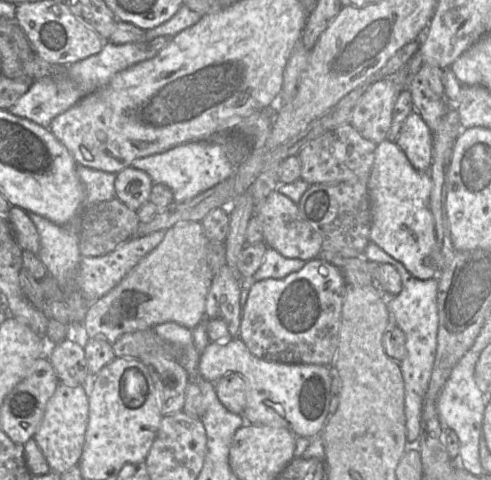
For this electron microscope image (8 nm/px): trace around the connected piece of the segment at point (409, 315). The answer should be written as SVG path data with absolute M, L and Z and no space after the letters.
M373 242L367 244L362 255L371 262L392 265L401 278L401 291L394 297L386 297L386 305L391 314L393 324L400 328L406 337L407 354L399 365L404 381L406 438L408 445L414 446L419 435L421 410L429 387L437 351L439 324L437 306L438 281L437 278L427 280L415 278L402 263L393 259Z

